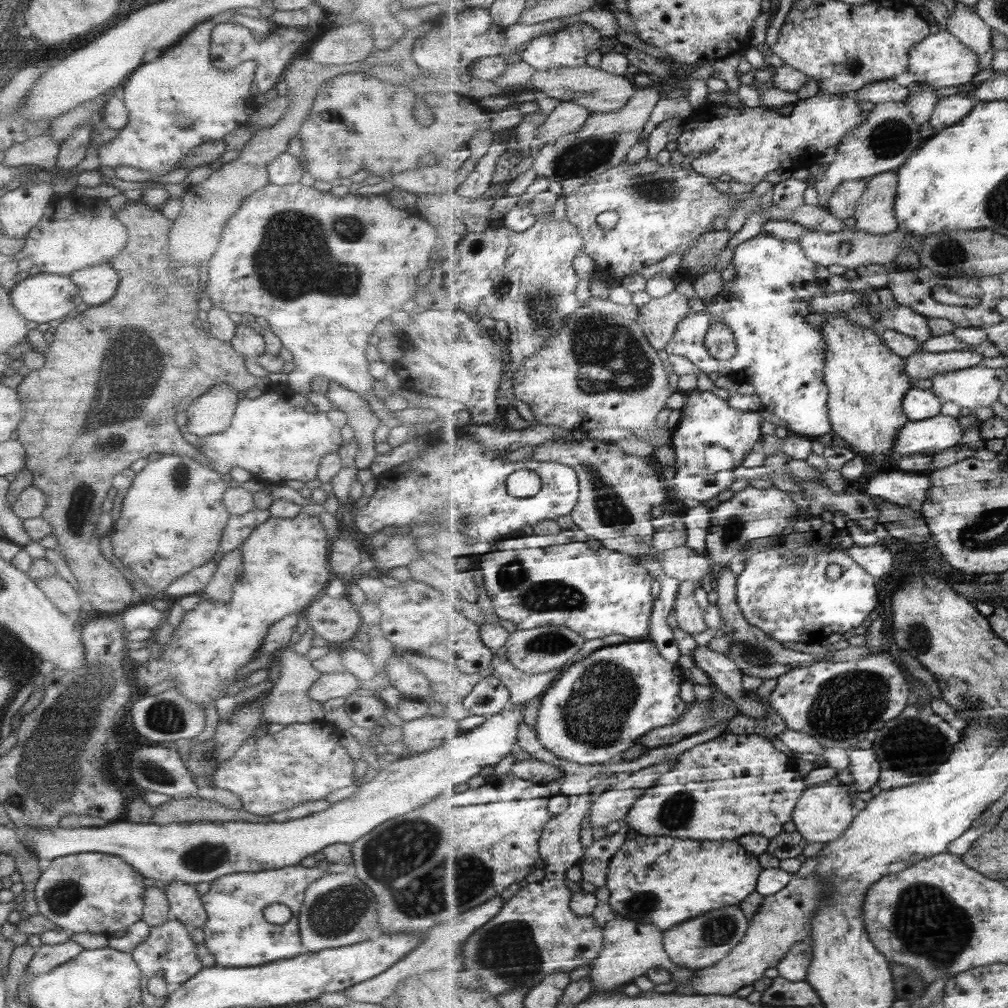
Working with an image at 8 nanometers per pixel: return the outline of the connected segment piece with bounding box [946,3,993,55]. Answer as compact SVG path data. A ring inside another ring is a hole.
M965 3L955 4L946 26L963 44L975 49L980 55L993 48L992 28Z

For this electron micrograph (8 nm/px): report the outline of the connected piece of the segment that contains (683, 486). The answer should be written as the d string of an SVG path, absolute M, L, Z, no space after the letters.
M693 389L686 395L686 405L683 406L684 418L679 423L679 427L673 431L672 447L675 452L675 475L668 479L667 487L671 489L673 502L680 502L685 505L697 505L703 500L715 498L719 492L731 489L736 482L734 470L743 464L745 456L749 452L756 450L761 435L761 424L763 416L759 411L742 411L733 408L728 400L723 400L721 396L713 394L711 391Z

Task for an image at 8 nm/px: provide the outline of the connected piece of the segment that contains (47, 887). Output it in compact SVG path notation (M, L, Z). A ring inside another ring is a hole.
M88 852L50 860L49 866L39 873L33 894L37 905L37 915L53 922L60 930L70 934L87 931L91 934L111 936L113 932L123 932L134 922L141 921L145 889L143 877L118 856Z

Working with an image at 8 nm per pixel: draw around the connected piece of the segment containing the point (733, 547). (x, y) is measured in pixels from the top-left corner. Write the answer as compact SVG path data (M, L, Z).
M773 485L763 489L750 486L734 493L728 501L713 507L710 517L704 551L717 568L729 564L739 552L744 551L749 540L775 535L782 538L784 530L801 518L799 504L789 491L779 490Z

